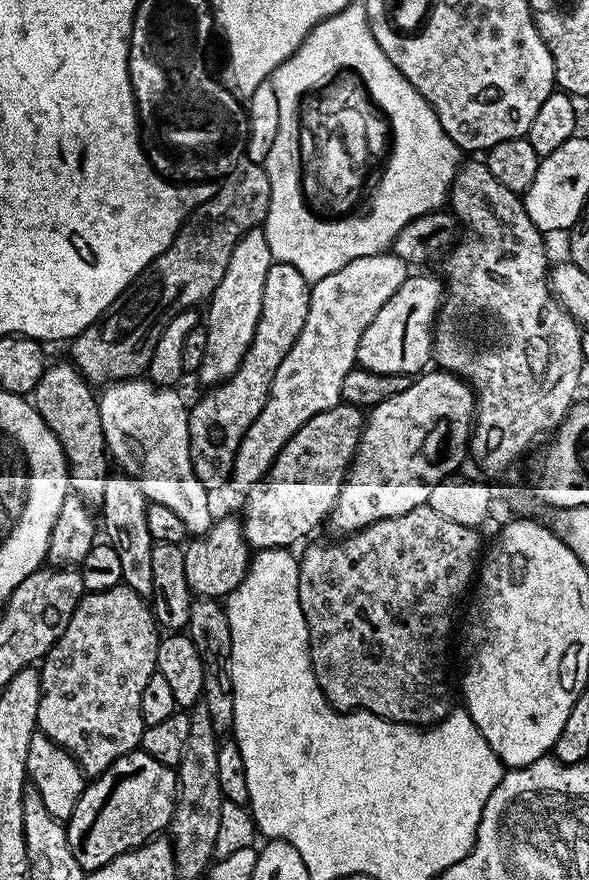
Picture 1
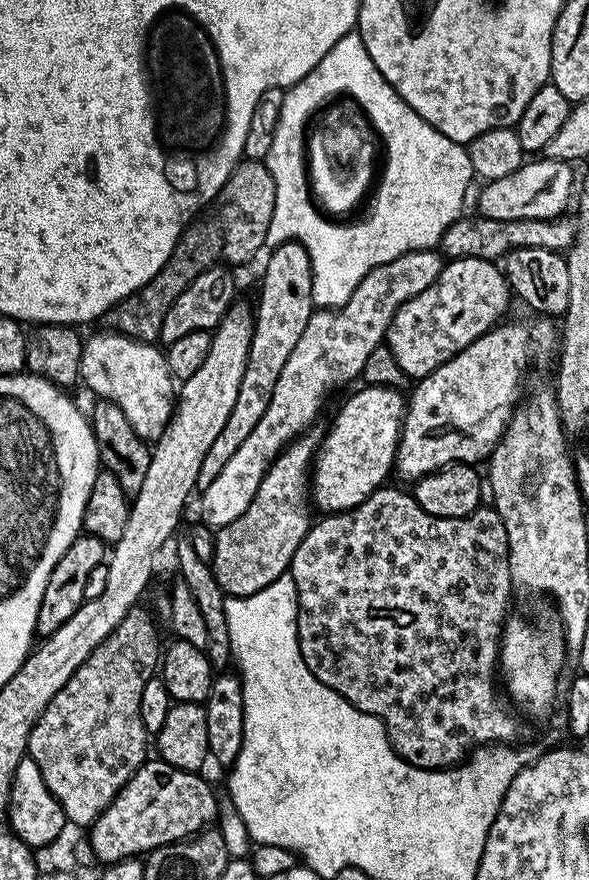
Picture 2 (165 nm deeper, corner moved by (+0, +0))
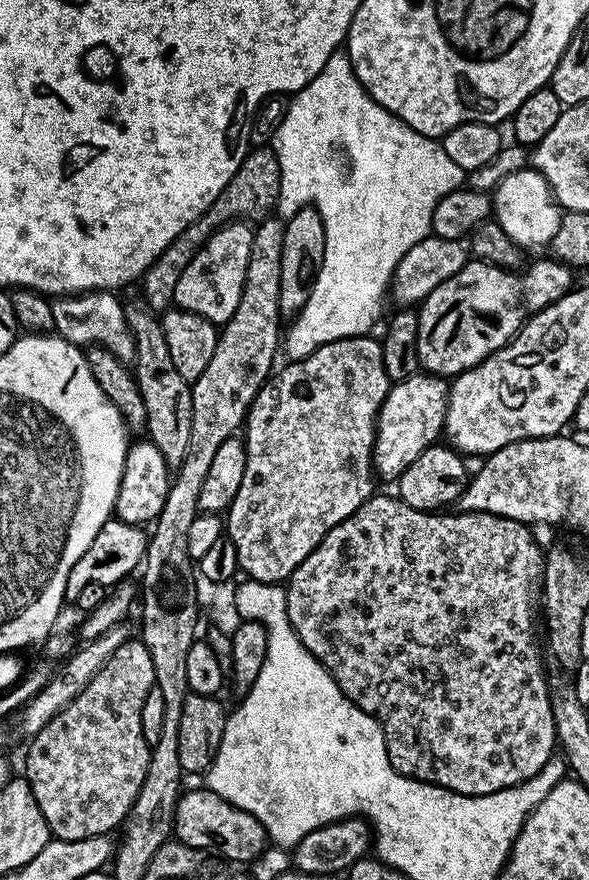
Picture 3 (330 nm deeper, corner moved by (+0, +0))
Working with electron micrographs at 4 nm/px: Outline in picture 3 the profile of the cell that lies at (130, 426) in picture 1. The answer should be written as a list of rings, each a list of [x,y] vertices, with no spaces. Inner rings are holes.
[[[112,290],[82,292],[71,296],[58,296],[52,300],[55,335],[77,346],[95,346],[110,350],[122,361],[128,362],[135,354],[135,344],[128,329],[121,298]]]

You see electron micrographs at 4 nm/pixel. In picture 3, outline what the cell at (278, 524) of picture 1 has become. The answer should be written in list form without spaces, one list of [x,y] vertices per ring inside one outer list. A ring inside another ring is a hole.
[[[417,374],[405,380],[395,381],[388,391],[388,397],[382,402],[380,412],[376,418],[376,447],[372,453],[372,463],[375,471],[380,472],[386,479],[395,481],[431,445],[441,439],[444,430],[444,419],[448,409],[448,390],[450,384],[447,379],[431,374]]]

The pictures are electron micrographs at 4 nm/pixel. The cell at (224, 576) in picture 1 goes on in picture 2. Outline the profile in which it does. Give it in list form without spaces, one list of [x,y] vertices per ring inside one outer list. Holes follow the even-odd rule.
[[[312,434],[297,436],[266,470],[258,494],[254,494],[254,502],[250,502],[234,522],[215,533],[210,565],[218,586],[228,596],[254,594],[291,569],[294,554],[314,523],[310,473],[317,447],[317,437],[312,437]]]

